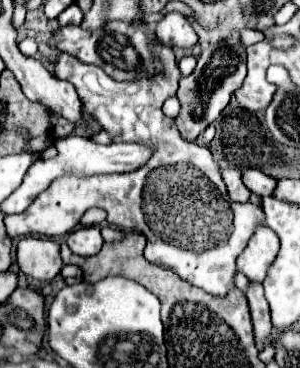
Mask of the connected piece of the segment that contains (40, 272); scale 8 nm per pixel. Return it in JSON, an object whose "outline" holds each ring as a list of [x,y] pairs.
{"outline":[[[33,236],[21,238],[17,244],[17,264],[25,276],[41,282],[51,282],[63,268],[59,244]]]}

